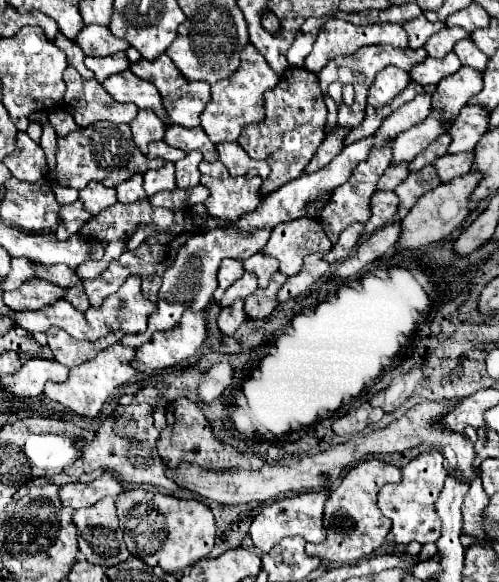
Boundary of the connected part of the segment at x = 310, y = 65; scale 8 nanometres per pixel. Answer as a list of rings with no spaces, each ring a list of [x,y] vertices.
[[[329,18],[319,34],[317,34],[317,40],[313,44],[313,50],[311,54],[305,58],[305,68],[309,72],[319,72],[331,58],[337,58],[337,56],[345,56],[345,54],[353,54],[357,52],[359,48],[363,46],[371,46],[371,44],[391,44],[391,46],[397,46],[397,48],[407,48],[407,34],[405,30],[401,30],[399,24],[369,24],[369,26],[355,26],[347,20],[339,20],[339,18]]]

